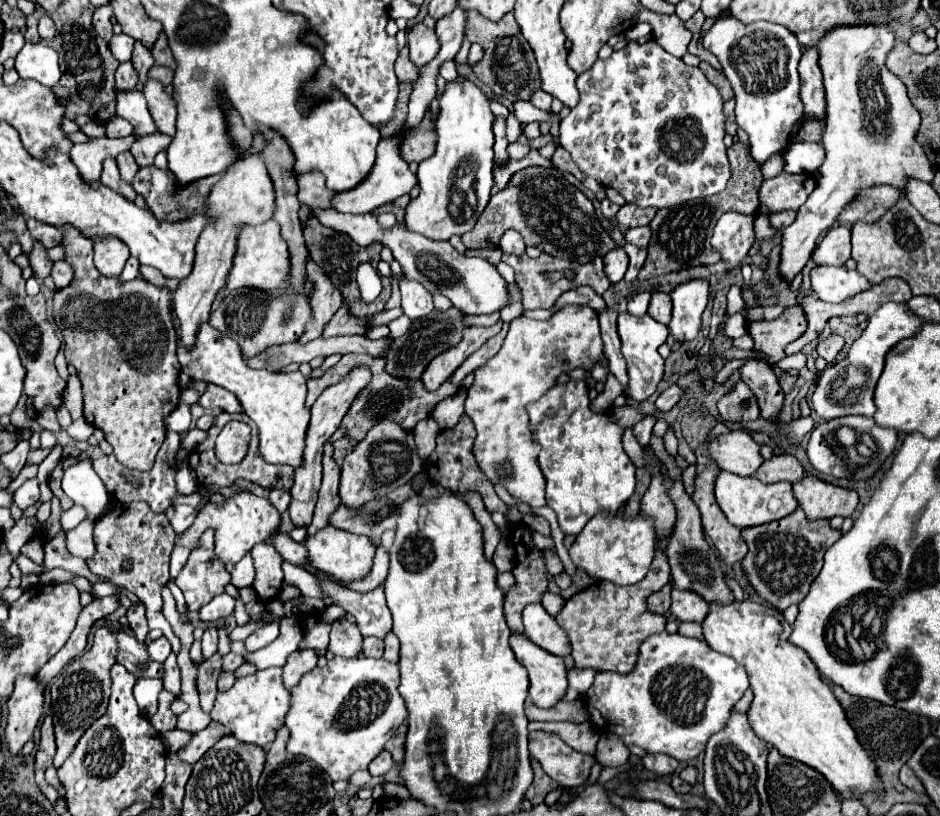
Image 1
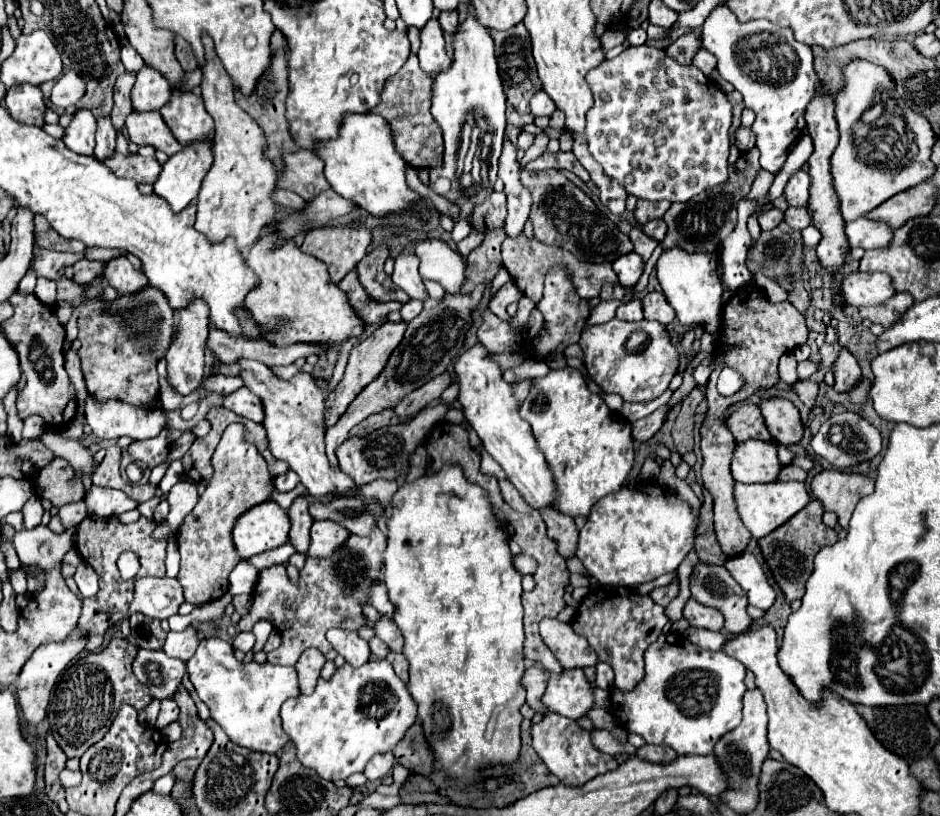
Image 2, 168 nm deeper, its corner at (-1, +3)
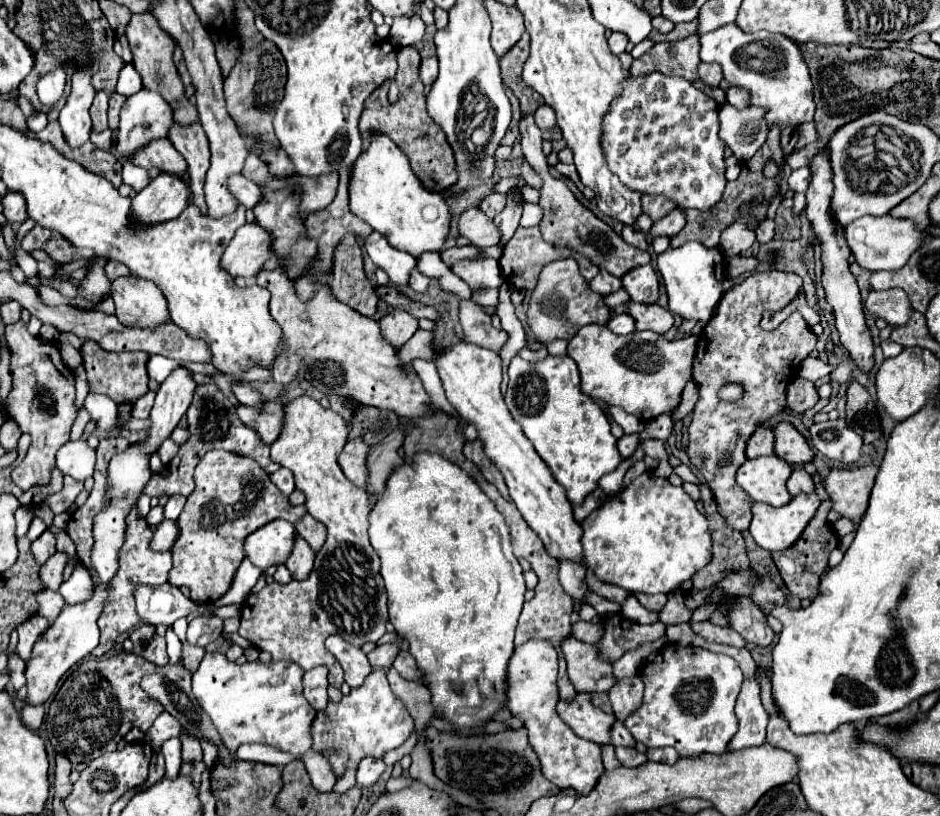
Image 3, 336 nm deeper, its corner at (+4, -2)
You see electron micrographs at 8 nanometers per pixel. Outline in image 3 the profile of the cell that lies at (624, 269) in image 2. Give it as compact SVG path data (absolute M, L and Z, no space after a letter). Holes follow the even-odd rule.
M650 264L628 270L622 278L622 288L630 294L632 302L654 304L658 298L658 278Z

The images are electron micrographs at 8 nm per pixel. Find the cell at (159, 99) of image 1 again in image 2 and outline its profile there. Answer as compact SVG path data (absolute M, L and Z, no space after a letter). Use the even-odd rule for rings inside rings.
M175 91L159 113L181 145L197 141L213 143L213 119L205 111L201 97L189 91Z

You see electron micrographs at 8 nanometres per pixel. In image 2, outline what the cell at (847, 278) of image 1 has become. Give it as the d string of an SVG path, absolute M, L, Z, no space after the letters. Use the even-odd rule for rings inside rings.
M849 273L841 279L843 297L849 305L871 307L881 305L893 297L893 281L885 273Z

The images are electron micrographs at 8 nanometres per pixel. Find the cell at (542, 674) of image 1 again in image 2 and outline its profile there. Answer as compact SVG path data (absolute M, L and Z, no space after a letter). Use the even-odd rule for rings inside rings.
M565 669L561 675L551 673L543 703L569 719L583 719L593 709L595 695L581 669Z

